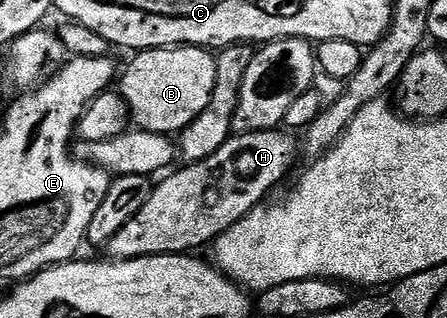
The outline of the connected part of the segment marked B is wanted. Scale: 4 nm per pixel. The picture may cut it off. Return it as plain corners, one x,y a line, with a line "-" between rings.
176,45
166,49
144,49
132,57
135,58
124,73
122,70
120,85
117,85
131,112
132,122
150,133
182,133
201,111
205,111
209,95
213,95
213,83
217,79
216,54
197,45

